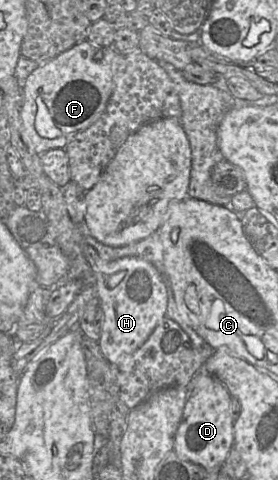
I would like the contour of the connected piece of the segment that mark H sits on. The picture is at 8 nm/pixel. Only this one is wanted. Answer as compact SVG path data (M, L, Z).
M82 229L81 250L94 274L96 295L103 310L98 344L105 359L118 367L148 339L160 320L166 316L167 287L161 273L150 262L133 256L103 260L93 246L85 242L84 235Z

